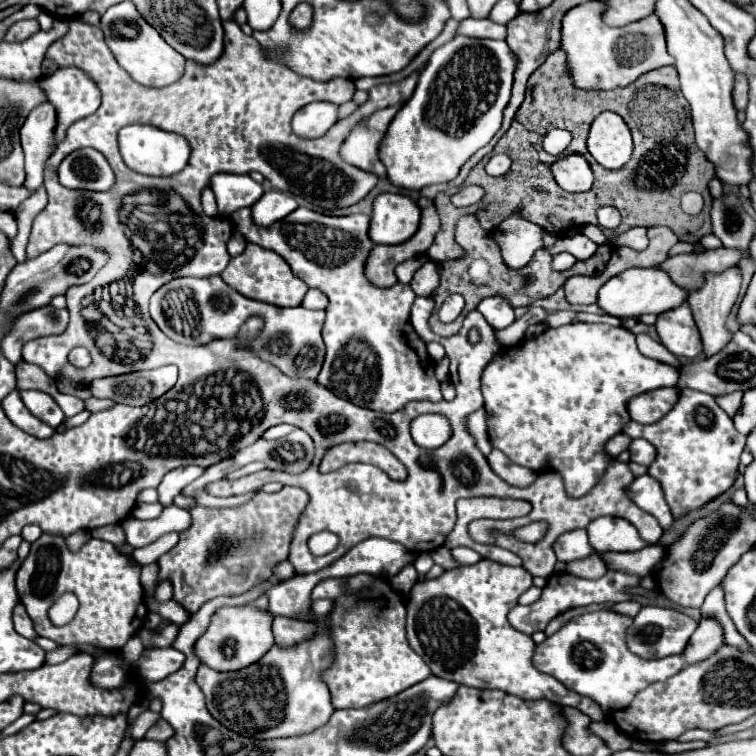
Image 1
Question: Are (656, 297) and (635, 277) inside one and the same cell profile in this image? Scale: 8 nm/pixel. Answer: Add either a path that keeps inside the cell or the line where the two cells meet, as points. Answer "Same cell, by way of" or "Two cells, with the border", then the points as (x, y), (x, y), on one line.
Same cell, by way of (648, 284)

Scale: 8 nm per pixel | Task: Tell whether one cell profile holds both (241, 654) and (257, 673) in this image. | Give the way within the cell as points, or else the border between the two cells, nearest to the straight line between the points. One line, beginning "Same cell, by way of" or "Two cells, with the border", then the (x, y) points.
Two cells, with the border (220, 672), (233, 672), (247, 668), (254, 664), (254, 662), (261, 660), (272, 648)

